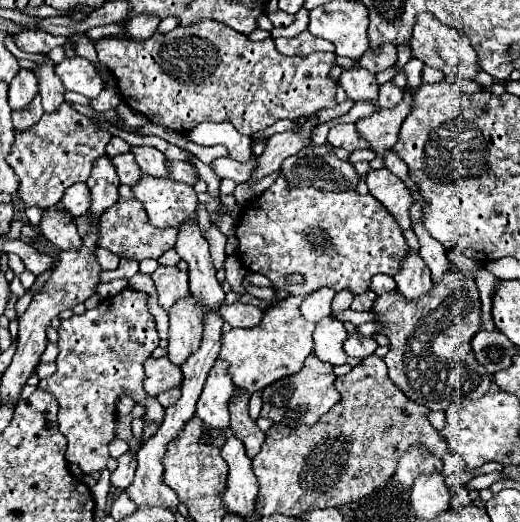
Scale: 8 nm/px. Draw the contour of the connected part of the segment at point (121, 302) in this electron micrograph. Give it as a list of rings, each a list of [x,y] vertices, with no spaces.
[[[131,288],[121,290],[117,296],[103,300],[97,308],[85,310],[85,314],[73,314],[67,320],[61,320],[59,332],[59,356],[57,356],[57,372],[45,380],[39,382],[41,390],[51,392],[59,402],[59,432],[67,438],[67,462],[79,466],[83,474],[91,474],[97,470],[103,470],[109,460],[107,446],[111,440],[115,440],[115,402],[121,394],[127,394],[135,400],[135,404],[141,404],[145,408],[145,414],[141,416],[143,424],[163,424],[165,408],[159,404],[155,396],[145,394],[143,390],[143,362],[151,358],[153,350],[159,346],[159,336],[155,328],[155,318],[147,308],[149,294],[137,292]]]

